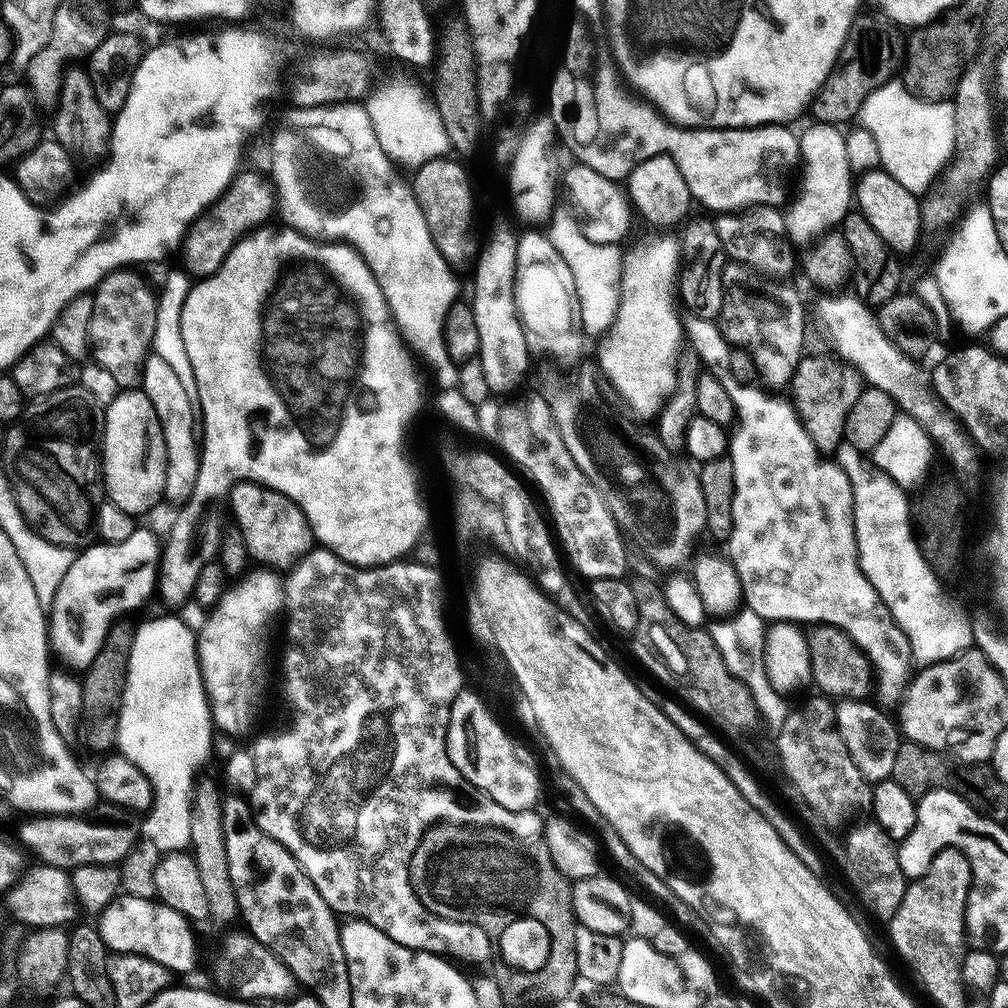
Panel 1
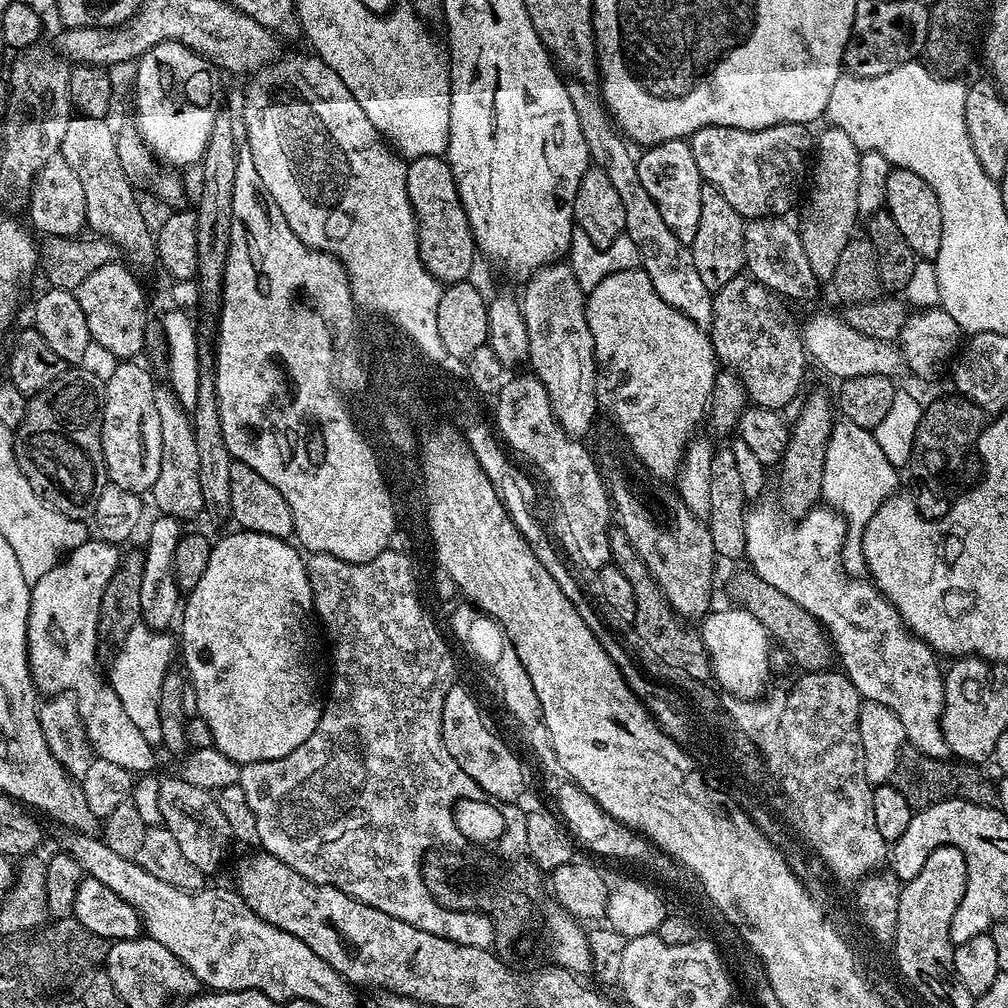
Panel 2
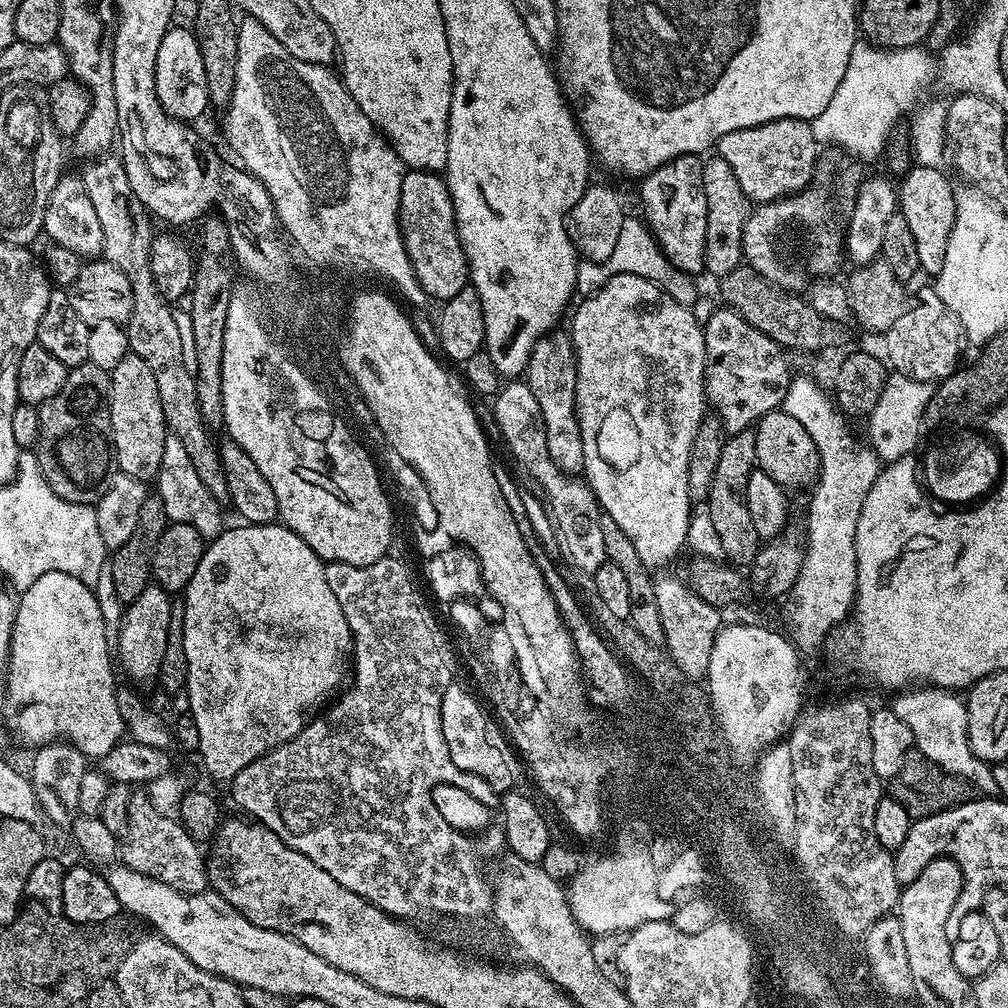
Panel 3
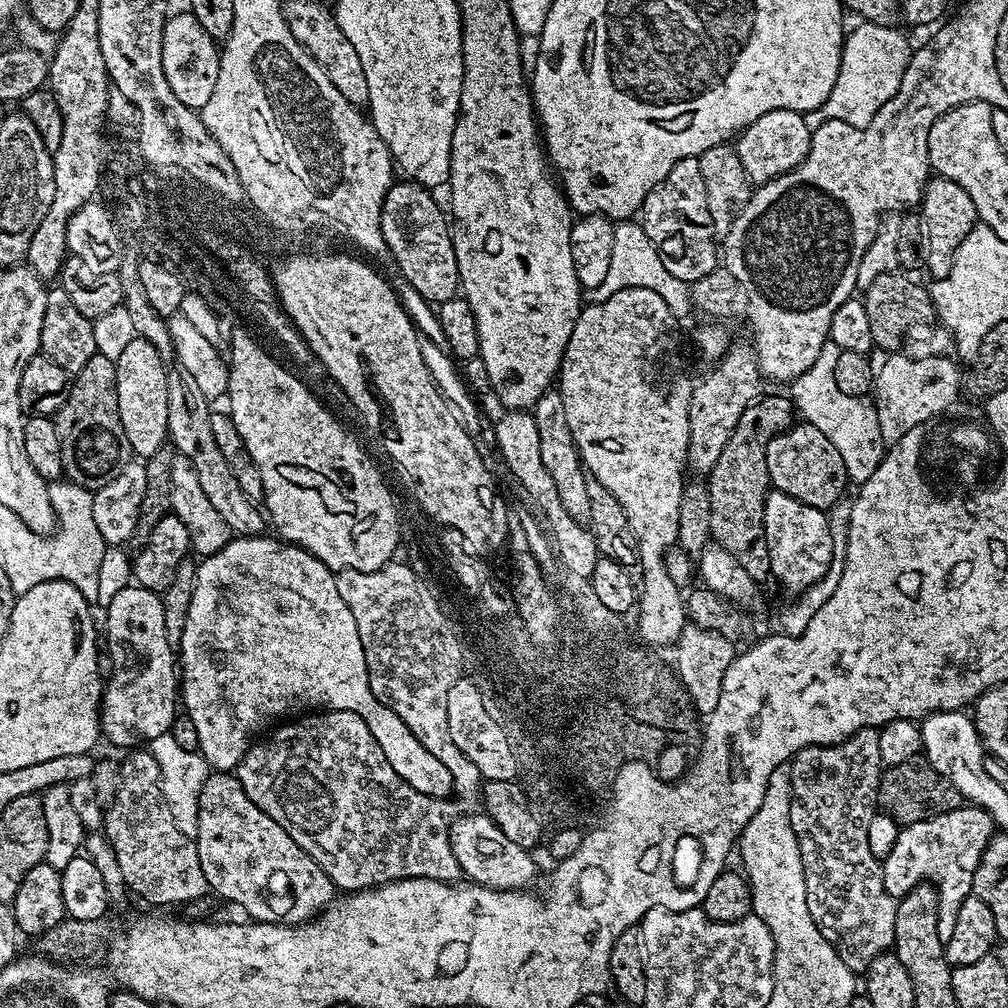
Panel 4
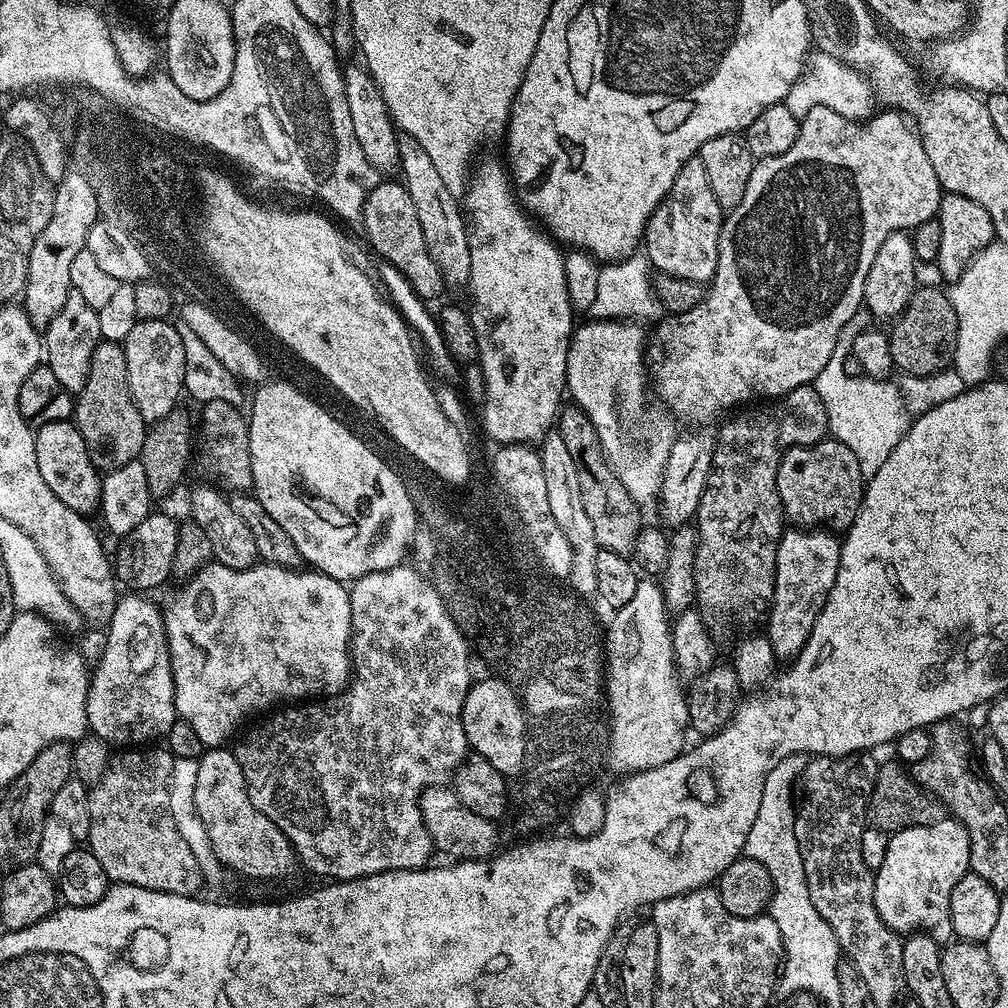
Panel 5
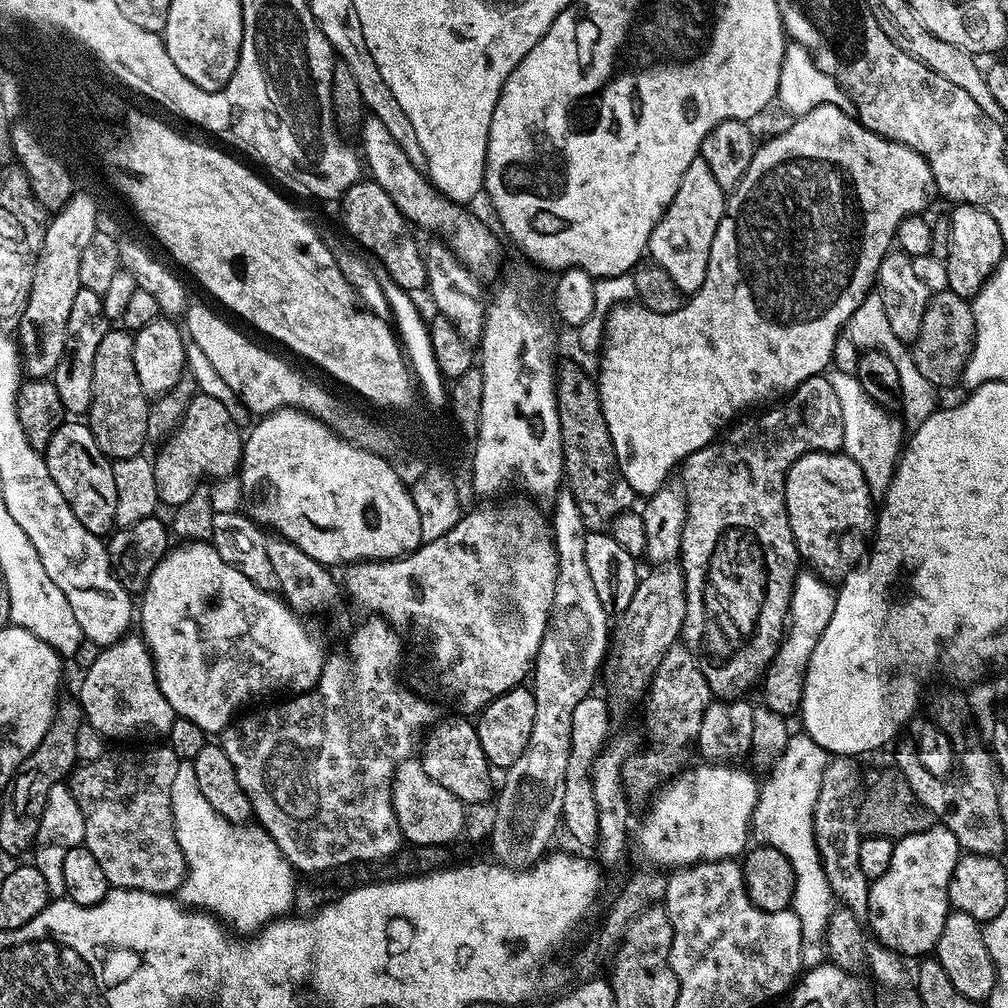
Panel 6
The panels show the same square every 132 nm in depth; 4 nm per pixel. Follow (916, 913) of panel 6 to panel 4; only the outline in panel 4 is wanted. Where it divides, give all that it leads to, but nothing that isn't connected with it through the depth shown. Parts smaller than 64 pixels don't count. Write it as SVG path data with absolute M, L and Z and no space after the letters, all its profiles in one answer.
M961 806L958 810L950 810L946 814L938 814L929 820L905 824L898 834L898 842L894 842L894 850L882 862L882 878L886 882L886 890L894 897L901 898L920 884L931 882L939 900L938 938L949 940L954 932L954 924L958 919L958 910L967 896L973 895L972 879L978 870L980 855L986 850L988 839L994 834L991 820L982 818L982 813L975 806Z

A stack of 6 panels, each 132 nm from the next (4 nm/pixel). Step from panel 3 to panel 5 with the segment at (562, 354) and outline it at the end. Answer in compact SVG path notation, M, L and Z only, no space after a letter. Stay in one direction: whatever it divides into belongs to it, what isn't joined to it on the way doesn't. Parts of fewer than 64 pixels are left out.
M558 430L544 433L538 444L538 451L542 458L542 474L546 474L546 499L550 502L550 514L554 514L554 522L558 522L558 528L566 534L572 550L571 591L580 598L588 595L591 597L598 582L594 562L598 562L598 554L602 549L598 538L594 538L594 526L582 506L582 490L578 487L578 473L572 455Z

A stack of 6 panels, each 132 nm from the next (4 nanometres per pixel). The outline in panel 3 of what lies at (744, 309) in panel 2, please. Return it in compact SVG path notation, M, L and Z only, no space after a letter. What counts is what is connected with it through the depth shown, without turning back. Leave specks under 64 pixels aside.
M732 307L720 309L703 325L706 342L706 366L704 367L704 394L711 411L720 417L720 426L731 434L752 428L768 412L775 412L786 398L787 388L791 386L794 370L788 365L789 353L761 330L750 326Z

